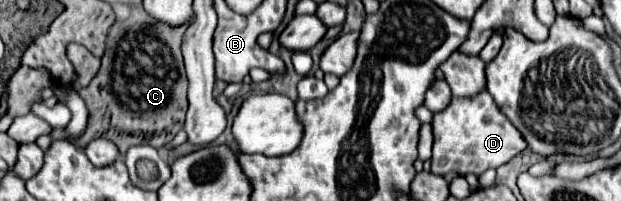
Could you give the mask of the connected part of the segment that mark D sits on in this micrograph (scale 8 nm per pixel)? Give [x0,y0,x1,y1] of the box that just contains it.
[432,89,526,175]

